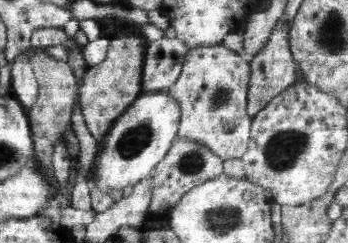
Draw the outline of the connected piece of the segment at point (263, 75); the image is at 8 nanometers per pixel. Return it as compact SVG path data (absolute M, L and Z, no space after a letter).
M281 17L277 21L277 25L273 27L271 37L265 43L263 51L253 55L251 62L249 62L252 67L252 75L249 77L248 107L246 109L250 118L257 115L267 103L271 102L271 99L277 98L277 95L281 95L285 89L297 81L296 73L299 70L290 50L289 34L289 23L286 23Z

